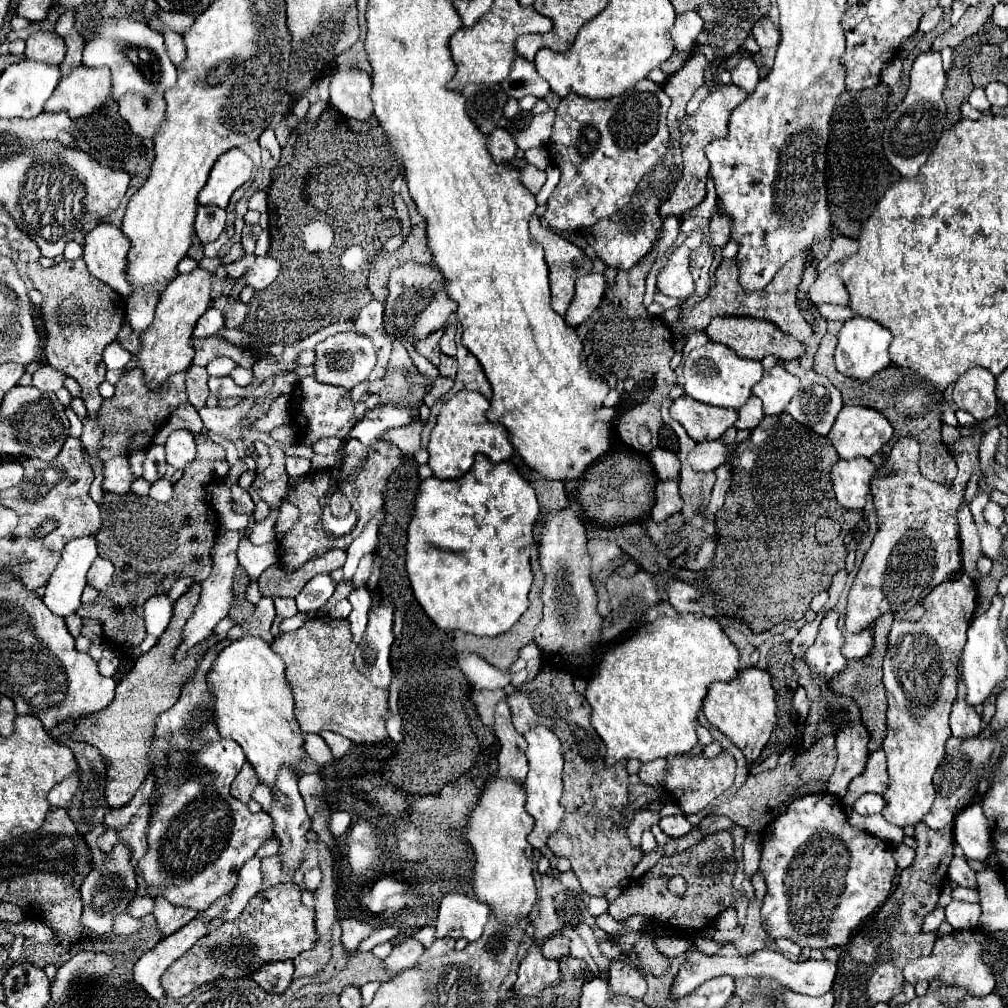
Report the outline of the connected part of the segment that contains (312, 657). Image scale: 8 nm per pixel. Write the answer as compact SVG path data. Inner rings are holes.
M313 617L297 631L277 637L271 649L287 665L285 673L295 697L295 717L303 733L327 729L355 743L381 743L387 739L385 711L389 695L355 669L353 655L357 645L351 639L347 619Z

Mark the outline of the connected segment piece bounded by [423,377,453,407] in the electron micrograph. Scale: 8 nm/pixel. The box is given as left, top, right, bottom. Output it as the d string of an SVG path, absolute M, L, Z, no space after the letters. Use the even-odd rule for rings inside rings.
M437 377L437 379L433 381L429 393L423 397L423 403L425 403L427 407L431 407L431 405L433 405L441 395L445 395L451 387L453 387L453 379L449 379L449 377Z

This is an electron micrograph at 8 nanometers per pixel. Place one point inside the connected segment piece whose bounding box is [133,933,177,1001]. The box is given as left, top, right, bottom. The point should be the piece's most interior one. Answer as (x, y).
(148, 970)

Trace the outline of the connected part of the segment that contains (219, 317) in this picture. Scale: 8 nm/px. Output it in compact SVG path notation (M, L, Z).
M207 309L207 313L197 321L193 337L211 337L223 329L223 313L219 309Z

